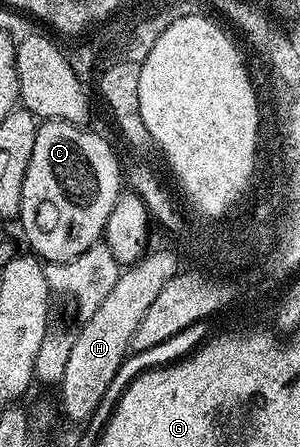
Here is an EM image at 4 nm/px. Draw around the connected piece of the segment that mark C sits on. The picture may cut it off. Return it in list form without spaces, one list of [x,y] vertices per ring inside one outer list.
[[[42,120],[37,127],[35,147],[31,151],[31,163],[27,163],[27,175],[23,179],[23,199],[19,224],[29,240],[34,254],[42,262],[58,262],[75,259],[88,248],[100,242],[106,232],[109,216],[118,197],[123,193],[123,171],[113,154],[113,149],[89,127],[72,125],[70,121]]]

